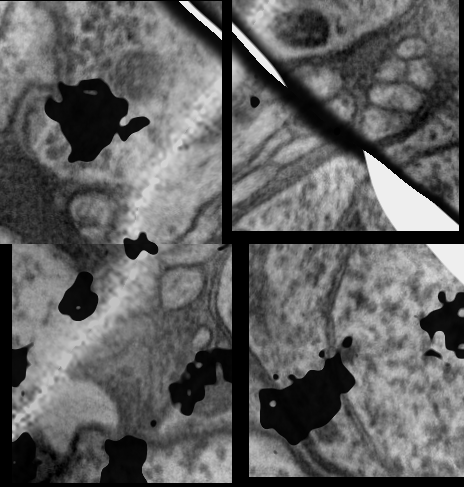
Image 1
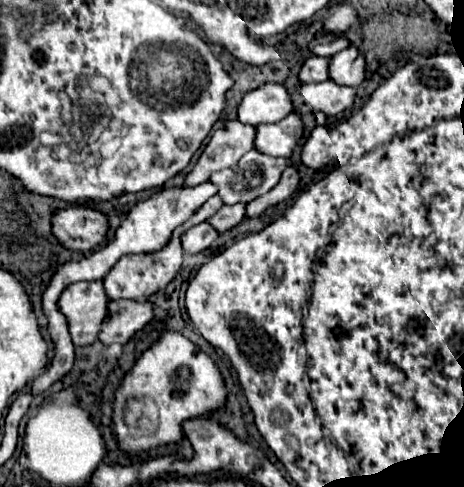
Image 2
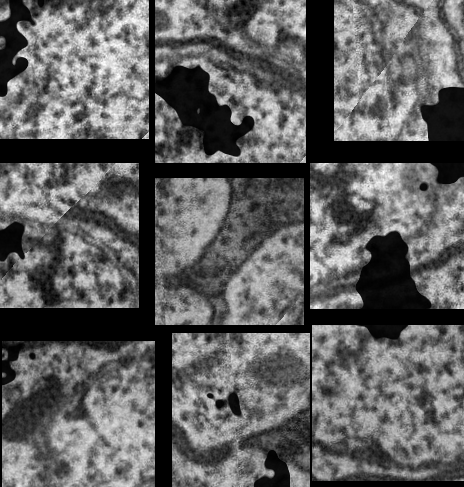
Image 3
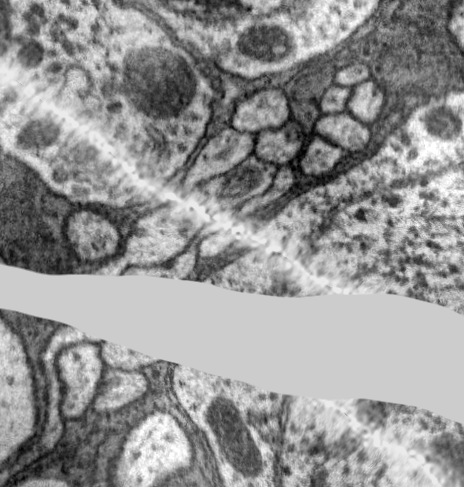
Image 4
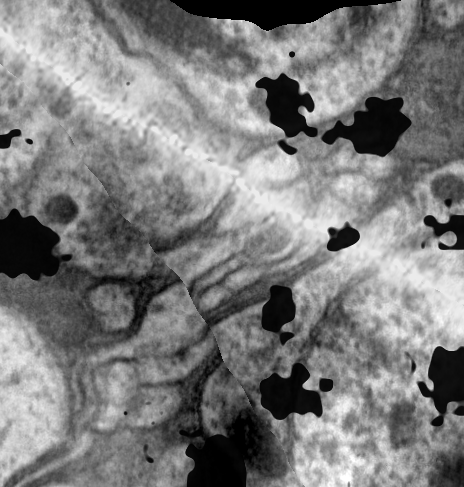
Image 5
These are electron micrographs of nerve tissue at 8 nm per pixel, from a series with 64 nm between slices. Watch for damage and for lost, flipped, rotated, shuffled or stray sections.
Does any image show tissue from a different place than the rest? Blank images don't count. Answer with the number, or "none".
3

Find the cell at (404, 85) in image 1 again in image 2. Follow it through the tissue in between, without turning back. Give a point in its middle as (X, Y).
(331, 100)

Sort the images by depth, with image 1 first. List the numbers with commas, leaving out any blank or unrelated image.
1, 5, 4, 2

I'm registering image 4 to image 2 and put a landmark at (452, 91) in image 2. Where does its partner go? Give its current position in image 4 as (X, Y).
(460, 140)

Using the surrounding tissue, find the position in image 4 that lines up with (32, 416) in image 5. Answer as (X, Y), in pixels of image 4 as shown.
(6, 409)

